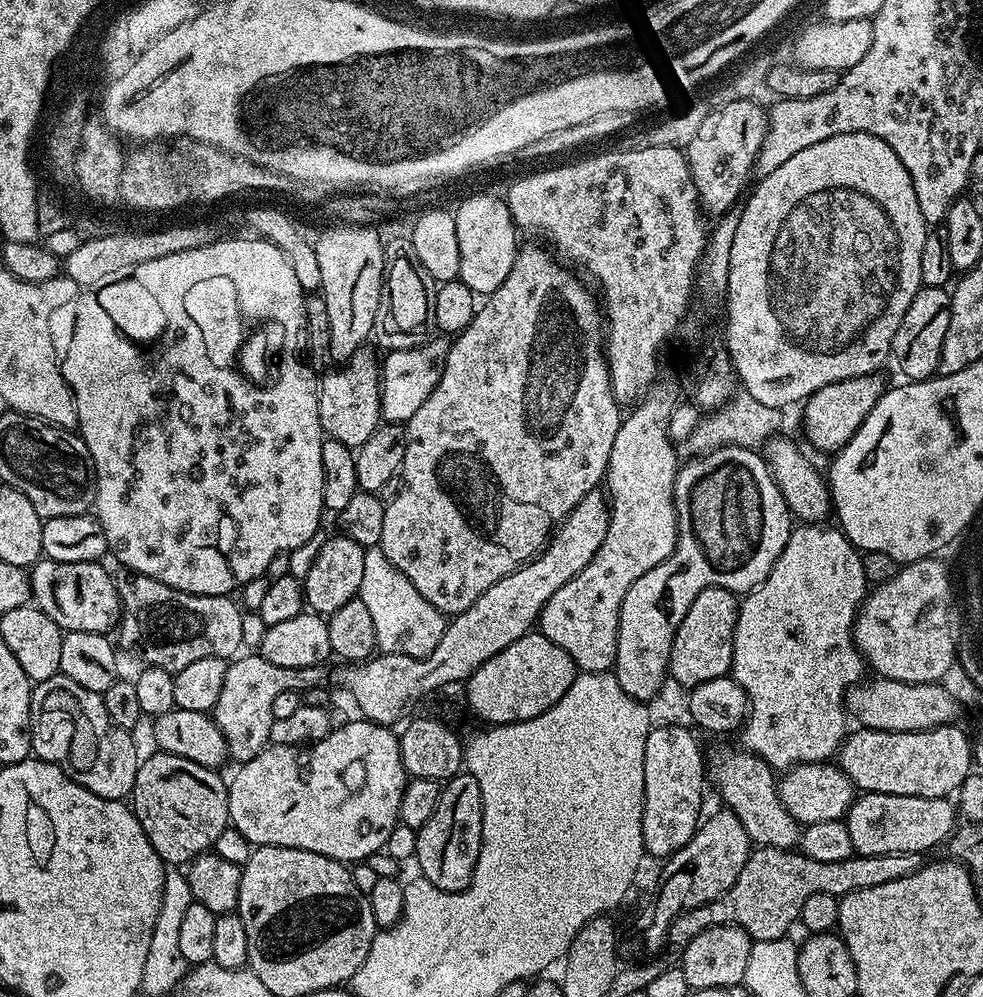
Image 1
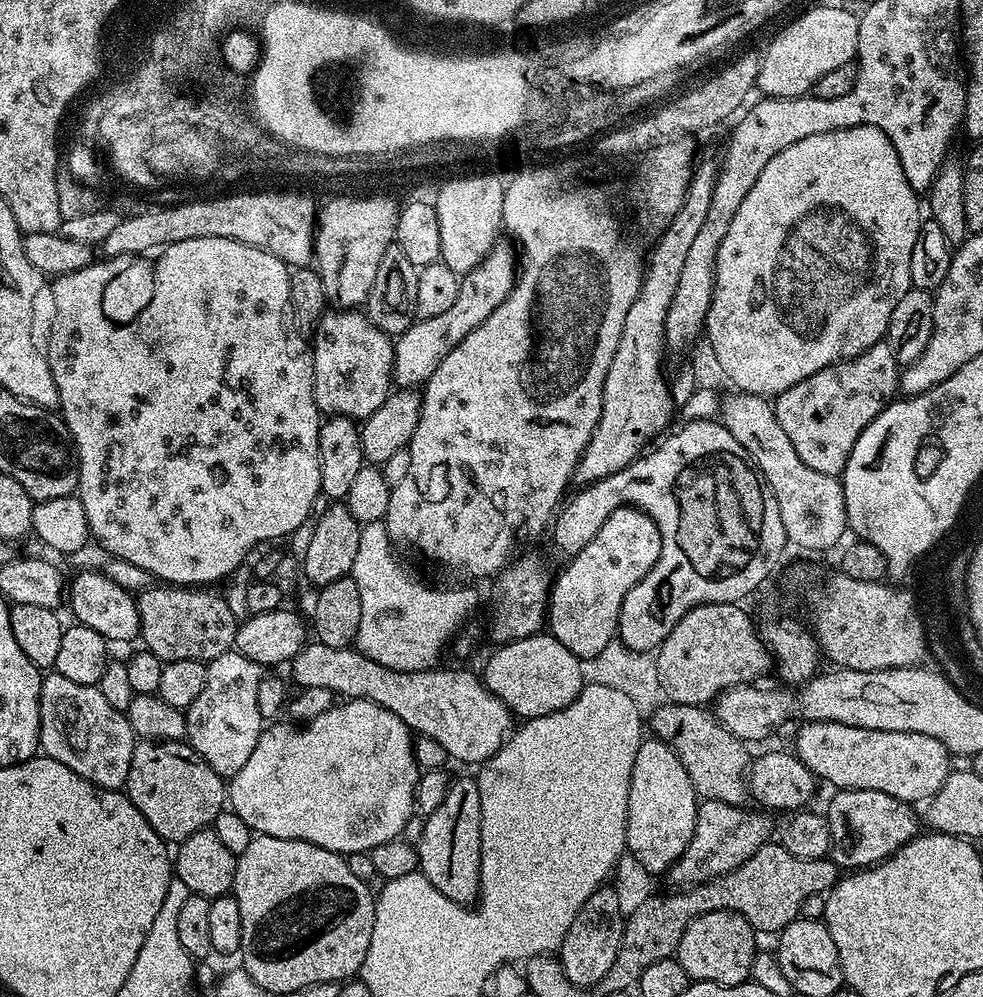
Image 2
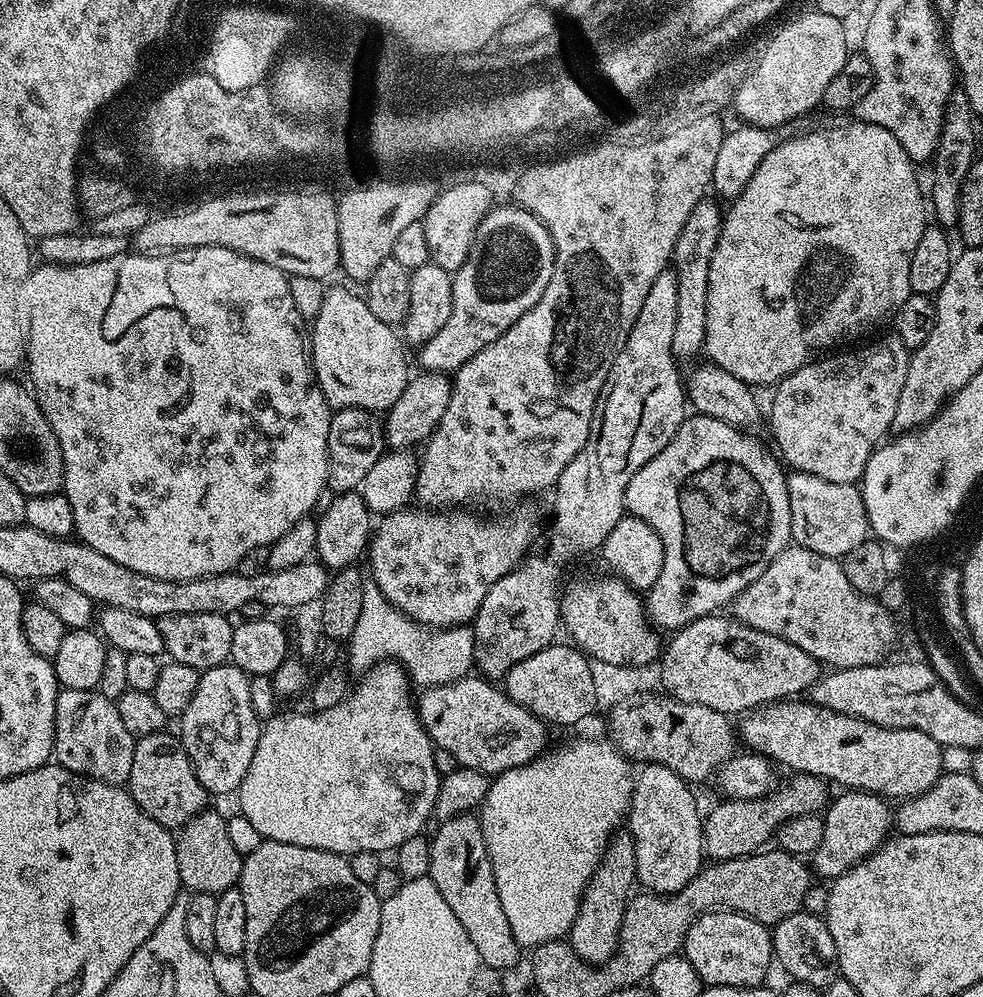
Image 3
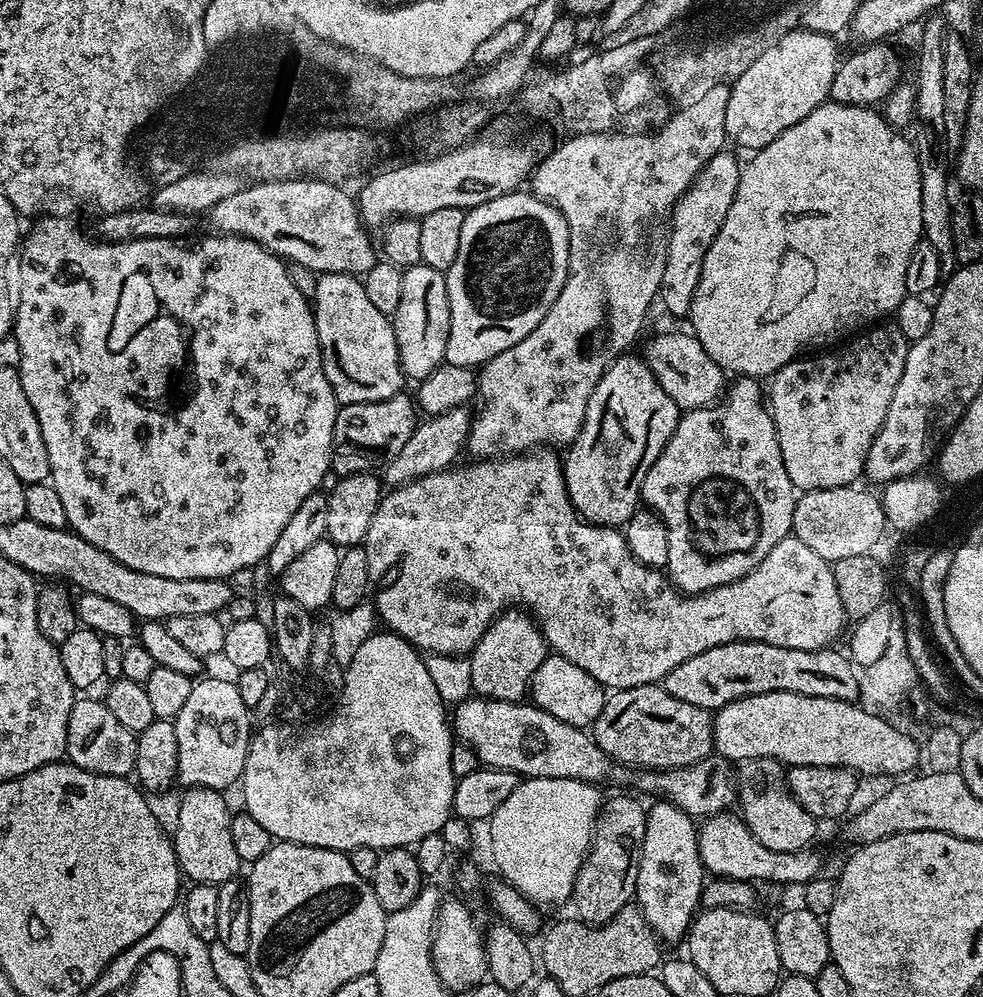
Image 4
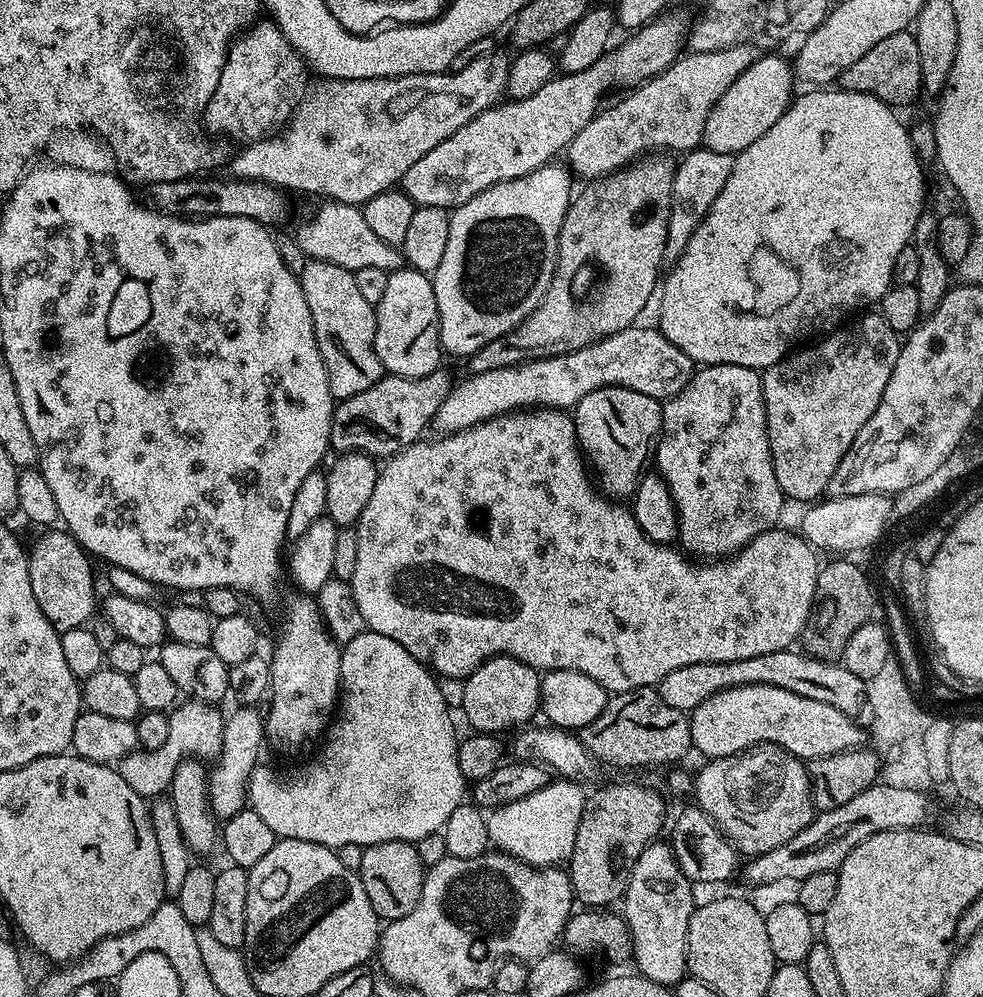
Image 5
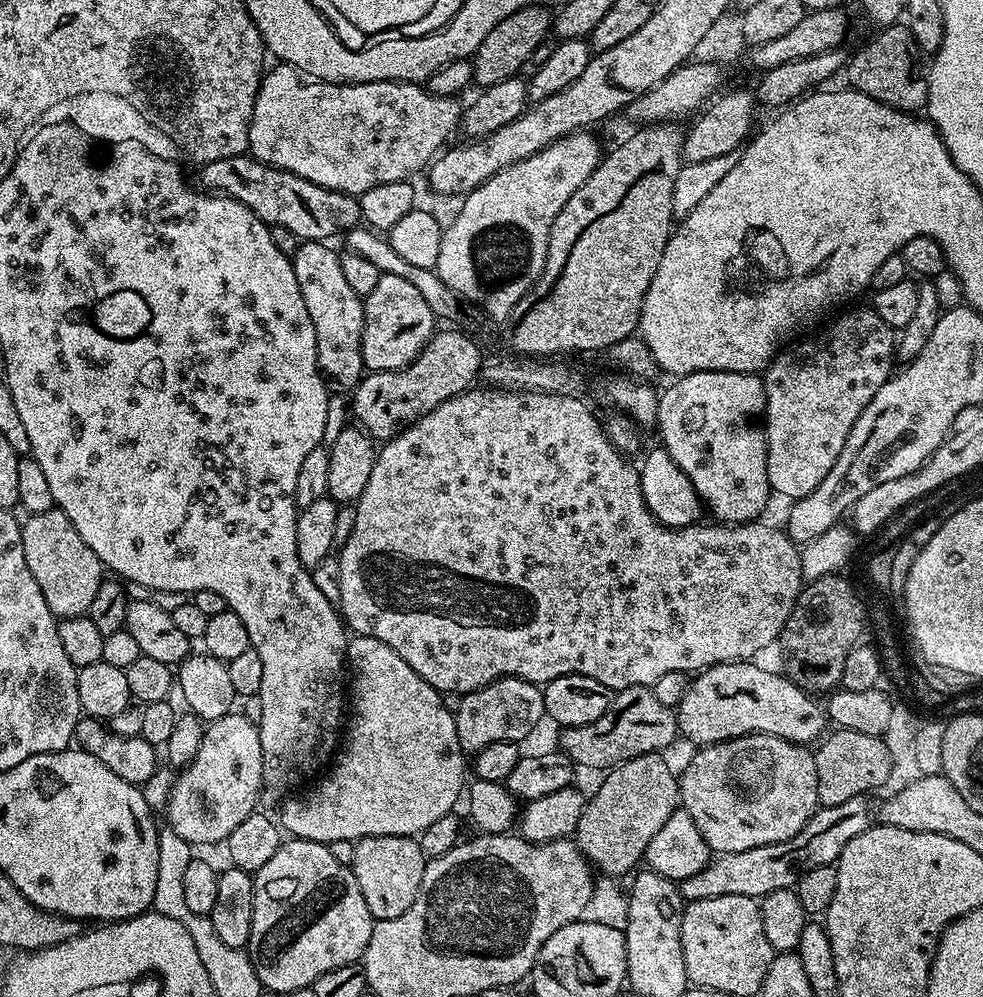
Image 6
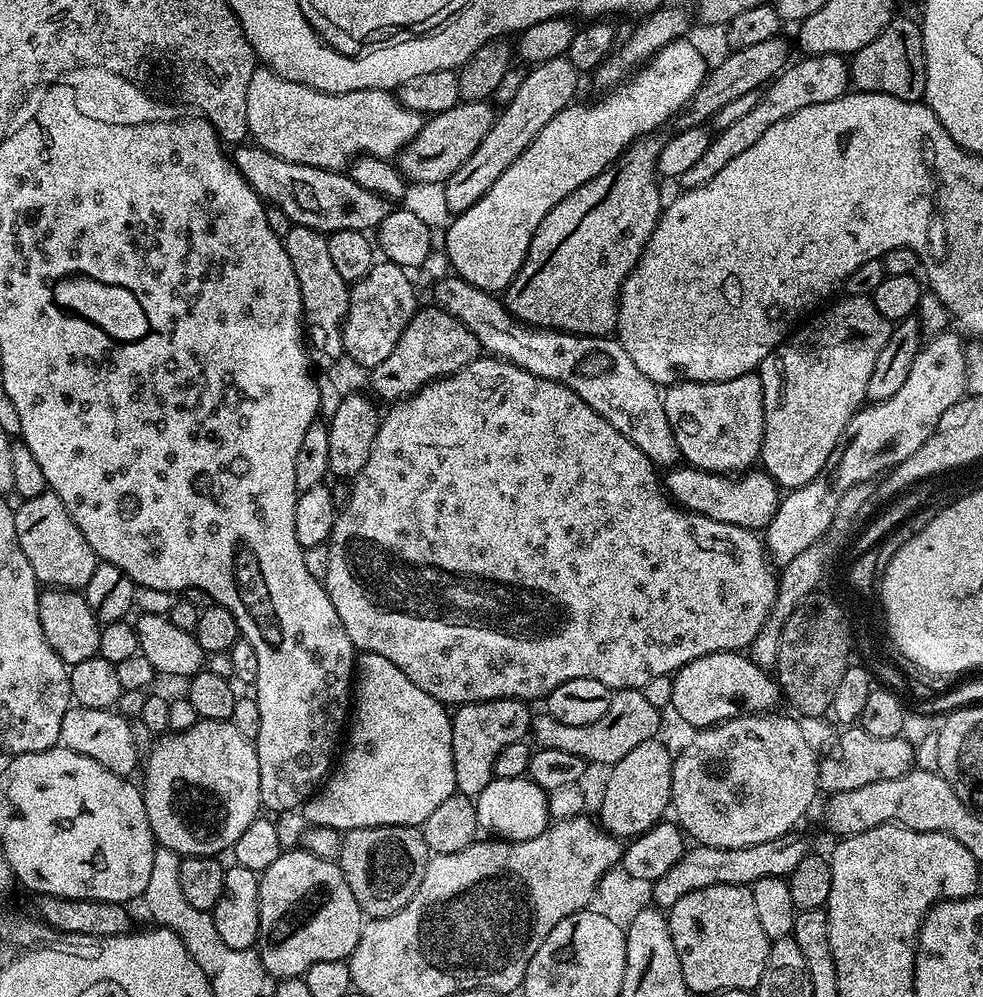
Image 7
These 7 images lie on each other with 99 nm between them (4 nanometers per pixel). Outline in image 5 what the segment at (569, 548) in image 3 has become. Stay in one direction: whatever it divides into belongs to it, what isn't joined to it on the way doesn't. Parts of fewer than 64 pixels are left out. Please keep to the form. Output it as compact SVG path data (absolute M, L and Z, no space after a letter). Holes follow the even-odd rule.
M599 388L579 400L574 419L576 441L598 481L599 491L609 498L631 497L660 431L661 401L629 388ZM491 656L484 660L463 681L465 698L462 714L468 719L469 729L493 734L511 733L527 725L532 715L541 711L540 682L537 669L513 656Z

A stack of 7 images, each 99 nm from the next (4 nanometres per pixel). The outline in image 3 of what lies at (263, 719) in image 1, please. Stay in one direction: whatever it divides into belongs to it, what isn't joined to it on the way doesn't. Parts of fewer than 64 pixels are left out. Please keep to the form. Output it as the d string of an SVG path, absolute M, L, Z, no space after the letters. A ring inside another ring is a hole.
M231 662L219 664L217 668L206 668L200 673L198 690L194 690L194 698L190 698L190 706L178 718L180 732L178 739L184 745L186 754L196 771L198 782L213 797L224 796L227 792L235 793L239 789L242 778L246 778L246 770L250 770L250 762L254 762L254 750L258 746L261 717L254 714L254 706L250 706L250 677Z

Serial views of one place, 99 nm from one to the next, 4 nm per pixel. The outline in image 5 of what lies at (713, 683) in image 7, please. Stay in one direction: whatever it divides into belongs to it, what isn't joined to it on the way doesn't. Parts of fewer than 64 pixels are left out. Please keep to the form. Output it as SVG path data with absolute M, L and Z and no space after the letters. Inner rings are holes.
M740 684L737 688L727 688L706 698L690 713L692 748L708 760L736 756L755 744L777 744L798 759L811 762L861 747L866 732L864 734L860 727L857 721L846 718L842 710L826 706L826 702L769 684Z

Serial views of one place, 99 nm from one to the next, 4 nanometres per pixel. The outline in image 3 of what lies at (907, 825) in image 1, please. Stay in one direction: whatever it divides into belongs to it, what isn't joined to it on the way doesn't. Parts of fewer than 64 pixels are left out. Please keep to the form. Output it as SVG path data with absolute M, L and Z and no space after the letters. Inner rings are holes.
M848 790L829 803L823 813L824 837L810 857L810 867L817 877L835 878L846 874L851 868L865 860L884 845L894 828L894 812L887 799L870 792ZM889 831L889 832L888 832Z

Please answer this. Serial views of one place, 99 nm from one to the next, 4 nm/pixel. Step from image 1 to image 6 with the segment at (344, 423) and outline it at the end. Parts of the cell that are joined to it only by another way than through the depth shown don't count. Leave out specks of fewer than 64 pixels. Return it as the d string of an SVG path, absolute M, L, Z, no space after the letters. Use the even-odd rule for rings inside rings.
M306 240L300 243L296 248L295 254L291 256L292 269L294 270L294 278L298 278L298 290L302 290L302 302L306 302L306 314L310 314L310 322L314 322L314 334L316 335L316 361L320 364L320 371L333 385L349 384L355 386L360 383L362 377L365 375L366 369L364 367L364 359L362 358L362 326L364 325L364 302L361 296L354 294L353 288L346 282L346 278L342 275L342 266L340 265L340 256L334 249L328 248L327 243L318 240Z

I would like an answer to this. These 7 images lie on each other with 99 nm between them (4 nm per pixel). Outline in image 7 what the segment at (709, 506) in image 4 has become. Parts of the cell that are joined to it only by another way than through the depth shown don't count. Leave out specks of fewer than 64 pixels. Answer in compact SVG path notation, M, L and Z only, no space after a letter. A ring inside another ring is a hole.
M759 375L739 376L726 382L681 380L663 393L663 400L680 455L691 467L701 468L703 472L740 474L759 461L764 441L764 395Z

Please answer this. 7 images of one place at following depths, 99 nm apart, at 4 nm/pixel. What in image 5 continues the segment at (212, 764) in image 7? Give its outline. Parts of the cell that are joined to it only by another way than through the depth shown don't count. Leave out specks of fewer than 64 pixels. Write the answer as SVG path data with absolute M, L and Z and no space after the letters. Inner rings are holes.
M240 706L237 712L225 719L224 741L220 747L220 754L210 772L208 781L208 798L212 811L217 817L227 818L238 814L246 807L248 795L248 779L256 767L260 756L260 747L266 744L266 720L263 715L256 713L252 706Z

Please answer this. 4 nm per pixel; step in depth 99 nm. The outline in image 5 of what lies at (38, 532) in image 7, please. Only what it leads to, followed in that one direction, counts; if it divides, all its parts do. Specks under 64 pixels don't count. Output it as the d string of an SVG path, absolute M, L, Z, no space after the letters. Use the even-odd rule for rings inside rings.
M44 530L40 537L36 540L36 545L30 548L28 552L28 569L30 570L30 586L34 590L34 598L38 598L38 606L42 606L42 614L46 614L46 618L49 622L54 625L56 631L59 633L65 632L66 630L74 630L75 628L83 628L93 619L94 613L98 608L98 596L96 600L96 576L92 573L93 561L90 559L89 553L84 551L84 547L76 541L71 532L67 530L59 530L60 532L52 532L56 530Z

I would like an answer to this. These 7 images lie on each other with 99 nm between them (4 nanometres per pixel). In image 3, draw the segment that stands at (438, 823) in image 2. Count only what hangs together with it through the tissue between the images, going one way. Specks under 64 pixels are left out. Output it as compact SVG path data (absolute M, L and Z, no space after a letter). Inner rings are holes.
M463 812L461 816L451 816L439 825L440 829L430 836L430 870L427 879L432 880L431 887L442 898L446 898L446 906L454 910L454 918L462 922L462 930L474 942L478 950L481 965L485 969L500 968L507 970L513 968L522 960L522 949L510 930L510 922L506 918L506 910L502 910L502 898L498 898L498 886L494 882L494 870L488 853L488 842L484 838L484 826L479 815Z

